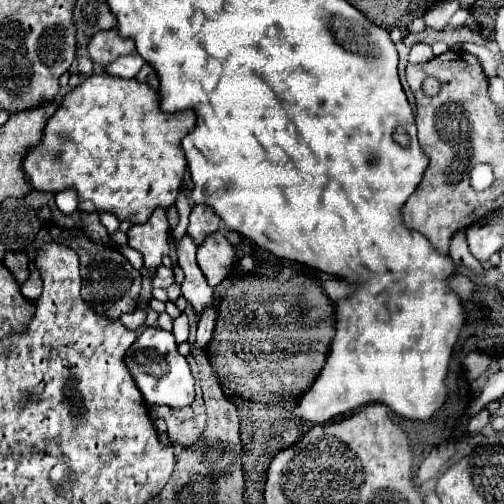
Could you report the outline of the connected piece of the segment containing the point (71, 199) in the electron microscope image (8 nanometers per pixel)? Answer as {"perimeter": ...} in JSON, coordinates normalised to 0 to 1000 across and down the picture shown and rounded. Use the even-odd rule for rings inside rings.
{"perimeter":[[[125,375],[109,387],[109,403],[125,427],[145,427],[157,415],[157,395],[145,375]]]}

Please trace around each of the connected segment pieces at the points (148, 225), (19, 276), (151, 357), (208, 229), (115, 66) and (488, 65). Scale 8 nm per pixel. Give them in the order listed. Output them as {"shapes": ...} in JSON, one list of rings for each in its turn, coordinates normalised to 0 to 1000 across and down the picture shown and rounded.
{"shapes":[[[[308,415],[288,442],[268,442],[252,458],[256,490],[284,506],[284,526],[304,546],[319,526],[319,510],[335,502],[335,442],[327,415]]],[[[18,498],[18,502],[6,510],[6,526],[26,542],[26,550],[34,554],[34,562],[46,562],[46,558],[58,550],[54,522],[58,522],[58,514],[54,514],[50,502]]],[[[319,649],[288,653],[248,700],[248,720],[268,752],[268,764],[284,780],[292,804],[335,804],[343,812],[359,812],[383,800],[387,752],[379,744],[375,720],[351,696],[343,661],[331,661]]],[[[387,407],[375,427],[375,450],[371,466],[387,478],[387,486],[399,486],[411,466],[427,462],[435,454],[435,427],[415,407]]],[[[264,105],[264,109],[248,109],[248,113],[240,113],[240,117],[228,117],[228,125],[212,129],[208,137],[212,137],[212,145],[236,149],[236,153],[244,153],[244,157],[260,157],[260,153],[268,153],[268,149],[276,145],[276,137],[280,137],[284,125],[288,125],[288,121],[280,117],[280,109]]],[[[919,85],[919,97],[954,121],[954,129],[970,153],[986,149],[986,117],[982,117],[978,101],[970,101],[962,89],[950,89],[950,85]]]]}

